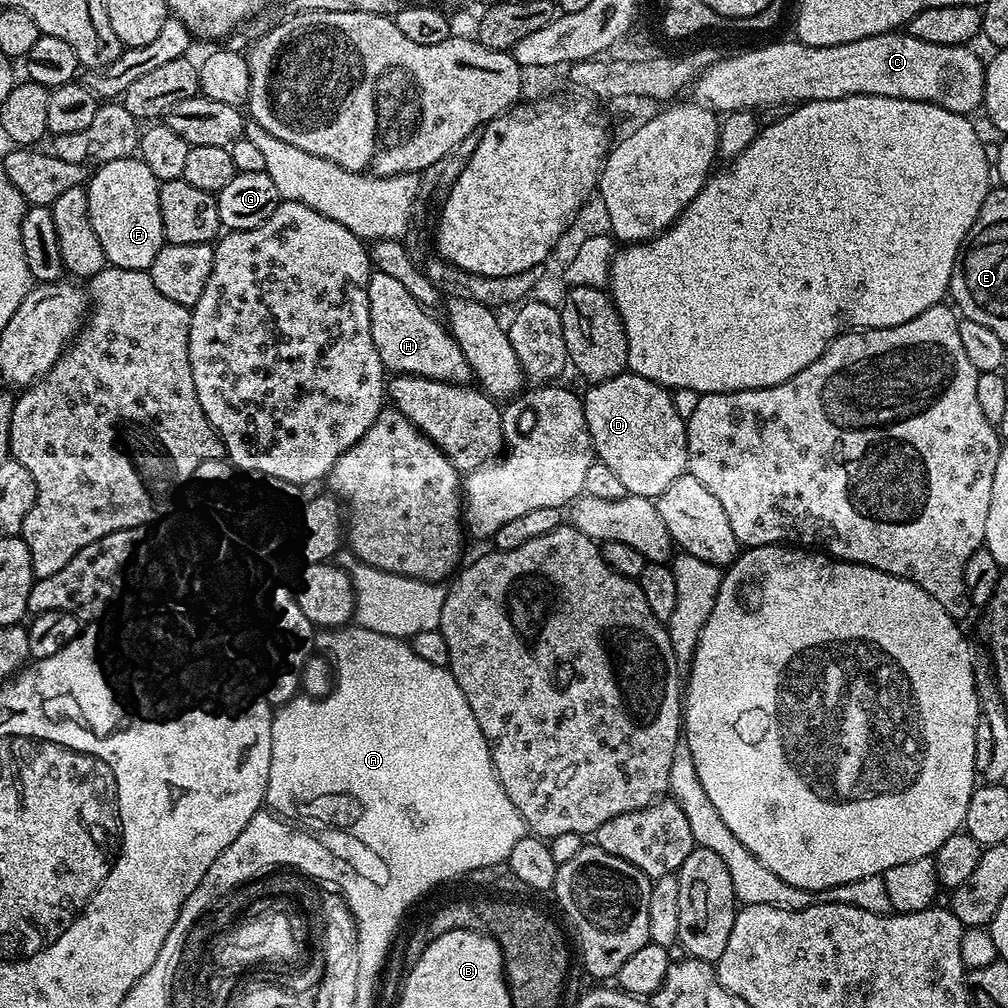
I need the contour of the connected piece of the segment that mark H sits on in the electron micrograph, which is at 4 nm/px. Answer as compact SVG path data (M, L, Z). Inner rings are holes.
M373 271L368 280L368 297L374 350L378 350L378 358L382 358L389 373L446 380L451 384L468 384L473 379L466 354L452 337L445 321L435 320L433 313L420 305L406 286L390 278L390 274Z

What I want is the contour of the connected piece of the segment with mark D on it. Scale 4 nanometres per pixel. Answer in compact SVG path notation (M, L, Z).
M626 370L621 376L598 382L587 390L589 392L585 391L582 399L595 459L610 466L610 471L621 480L622 486L626 486L628 495L658 497L662 494L662 490L666 490L666 486L670 486L670 482L674 482L674 478L687 473L686 430L688 425L682 417L678 416L678 411L674 410L672 392L669 389Z

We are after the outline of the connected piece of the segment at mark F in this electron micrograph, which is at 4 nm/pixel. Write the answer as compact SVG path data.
M139 155L114 158L114 162L99 165L86 181L90 202L90 226L98 234L102 254L113 268L151 269L158 250L166 243L162 230L162 210L158 206L161 181Z

